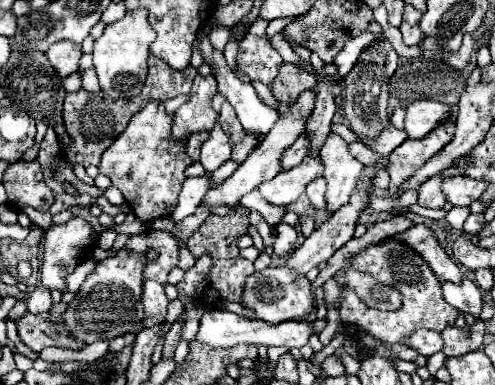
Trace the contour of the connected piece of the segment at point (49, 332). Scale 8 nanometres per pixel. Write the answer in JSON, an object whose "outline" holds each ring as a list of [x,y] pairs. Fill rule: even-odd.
{"outline":[[[68,303],[54,305],[44,315],[26,313],[18,323],[20,339],[34,351],[42,351],[44,347],[64,347],[64,349],[82,349],[86,343],[72,339],[68,329],[60,323]]]}

